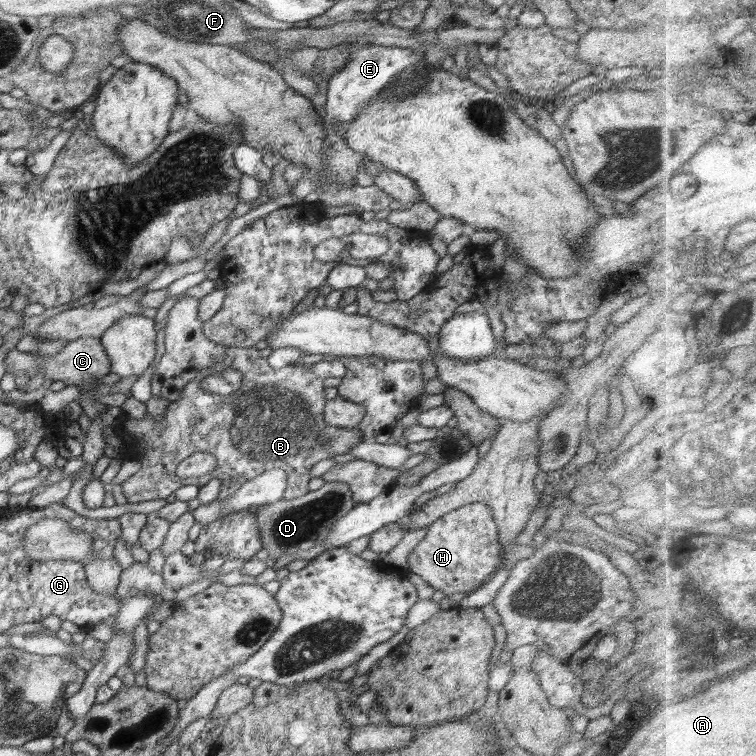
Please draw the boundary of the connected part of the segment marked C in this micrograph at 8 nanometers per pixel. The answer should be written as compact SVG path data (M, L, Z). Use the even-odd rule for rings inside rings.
M84 337L75 341L68 341L68 344L53 356L21 352L15 348L6 353L4 362L8 367L7 371L14 374L14 376L16 376L16 371L26 371L30 375L30 378L32 378L34 371L44 371L46 378L52 378L54 381L64 381L68 386L68 391L88 384L88 382L94 382L96 378L111 373L110 357L106 354L101 340L94 337Z

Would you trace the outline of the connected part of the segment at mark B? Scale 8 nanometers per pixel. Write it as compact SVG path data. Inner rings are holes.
M228 346L223 347L224 350L226 350L226 353L224 353L224 362L227 363L226 367L234 367L234 369L238 369L242 373L242 386L240 386L238 390L235 390L232 392L232 394L226 394L226 396L222 396L222 394L208 394L206 390L202 390L199 377L196 377L196 379L190 380L190 382L184 386L184 389L182 389L182 394L177 401L166 404L162 407L164 410L162 420L158 421L152 419L151 416L136 419L127 415L123 415L123 417L118 420L116 432L118 432L118 436L120 436L122 444L124 444L123 449L125 450L125 456L123 460L130 460L132 458L140 460L140 464L142 464L142 467L140 467L140 470L134 474L133 478L129 478L122 484L122 494L124 495L124 498L126 498L127 502L132 504L142 503L143 501L166 499L182 486L190 486L190 484L194 484L194 486L200 488L205 486L214 478L220 480L221 484L226 484L226 492L228 492L228 494L232 494L232 492L234 492L234 490L236 491L236 488L238 489L244 481L255 478L255 476L264 473L266 469L273 468L279 468L286 471L288 483L287 488L290 490L290 496L286 496L286 499L292 500L300 496L304 497L304 494L309 492L308 484L311 480L310 469L312 466L314 466L314 464L316 464L316 462L320 462L320 460L324 460L325 458L334 458L334 456L337 454L348 453L350 452L350 447L354 447L354 445L358 445L360 441L364 441L364 436L362 436L360 428L340 428L340 426L330 426L329 424L326 424L326 421L324 420L324 405L326 405L326 401L328 401L324 394L324 380L329 377L343 377L346 374L346 367L340 362L340 360L338 360L338 358L330 358L328 360L322 360L322 362L314 363L312 368L304 368L300 364L292 364L282 367L281 369L275 369L268 364L267 358L262 357L260 353L258 353L259 350L256 349L255 346L242 348ZM193 452L208 452L213 454L217 458L218 465L216 465L216 468L214 468L214 470L212 470L212 472L210 472L208 475L199 476L199 478L179 478L179 476L176 475L176 468L178 468L178 464L180 464L180 462L182 462L182 460L185 458L188 458L188 456L190 456L190 454Z

